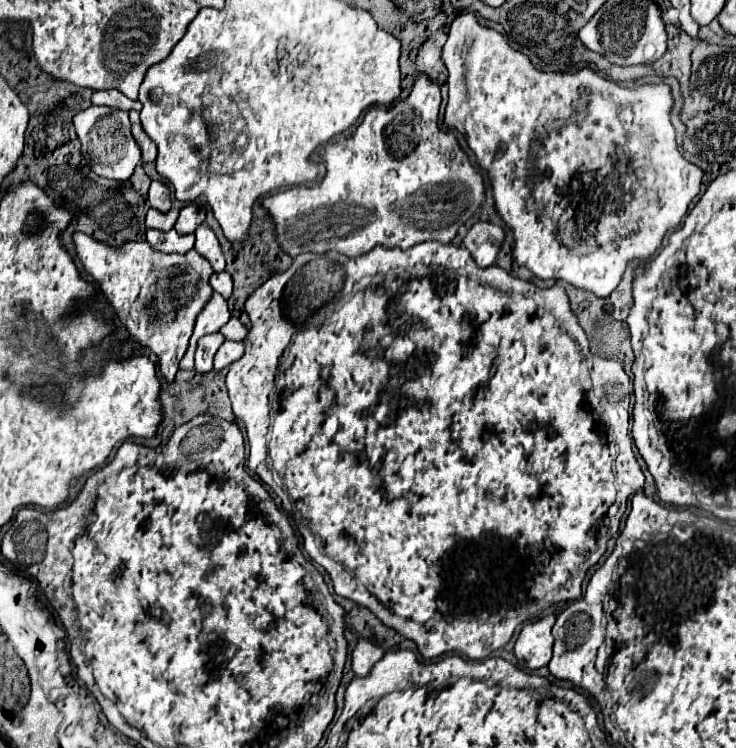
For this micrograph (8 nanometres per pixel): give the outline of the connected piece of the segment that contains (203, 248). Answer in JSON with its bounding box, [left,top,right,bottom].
[194,225,226,271]

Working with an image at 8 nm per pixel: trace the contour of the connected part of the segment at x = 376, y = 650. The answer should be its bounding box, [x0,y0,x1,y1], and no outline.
[352,639,384,677]

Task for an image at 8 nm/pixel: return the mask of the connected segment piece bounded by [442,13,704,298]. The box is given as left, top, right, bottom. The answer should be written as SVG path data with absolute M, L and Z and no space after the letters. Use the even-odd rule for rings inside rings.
M460 13L452 21L448 41L442 47L442 61L450 73L444 125L466 137L480 169L488 173L496 213L514 235L512 261L530 269L536 277L566 281L596 297L608 297L620 285L628 263L650 259L662 245L668 229L680 225L688 205L700 193L704 171L686 161L678 151L676 129L672 125L674 97L666 83L628 89L600 77L590 67L576 73L538 71L522 51L512 49L498 31L480 25L472 13ZM530 77L540 77L532 93ZM531 160L531 170L535 169L535 177L538 174L540 179L536 183L526 180ZM556 227L562 229L562 243L566 243L570 251L558 241Z

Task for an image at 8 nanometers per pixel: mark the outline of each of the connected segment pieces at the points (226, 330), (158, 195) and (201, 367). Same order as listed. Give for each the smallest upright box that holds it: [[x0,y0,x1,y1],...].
[[220,317,248,341],[148,181,170,211],[196,333,224,373]]

